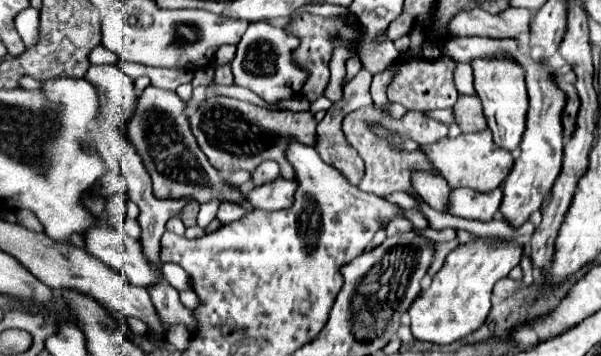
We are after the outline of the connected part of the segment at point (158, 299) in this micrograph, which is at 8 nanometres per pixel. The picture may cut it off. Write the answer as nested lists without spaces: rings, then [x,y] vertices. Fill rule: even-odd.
[[[162,275],[162,281],[150,287],[148,291],[164,331],[168,331],[172,325],[186,325],[190,335],[196,333],[196,317],[192,317],[192,311],[180,303],[178,291],[172,289],[172,285],[168,285],[164,275]]]

